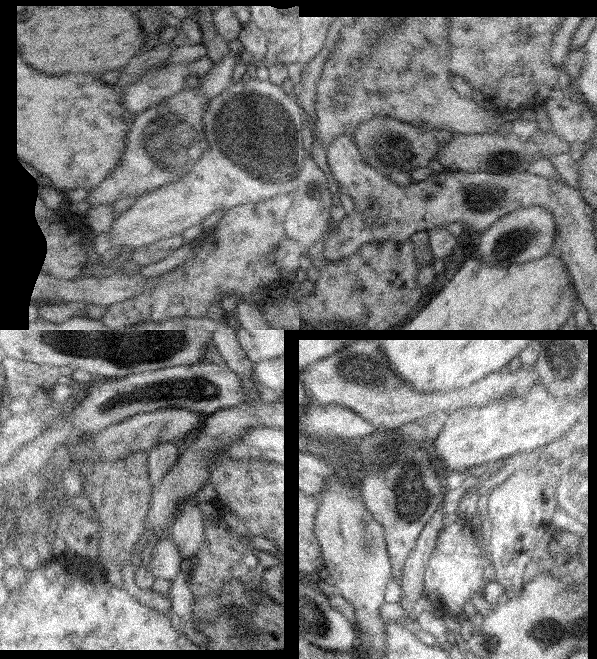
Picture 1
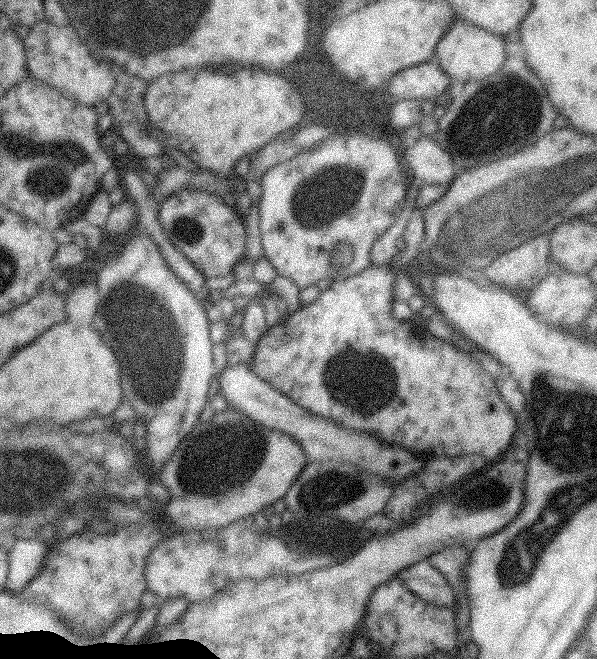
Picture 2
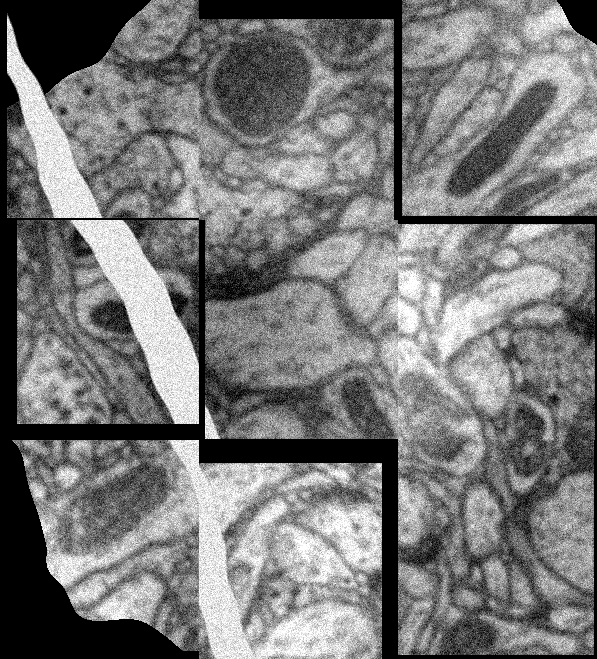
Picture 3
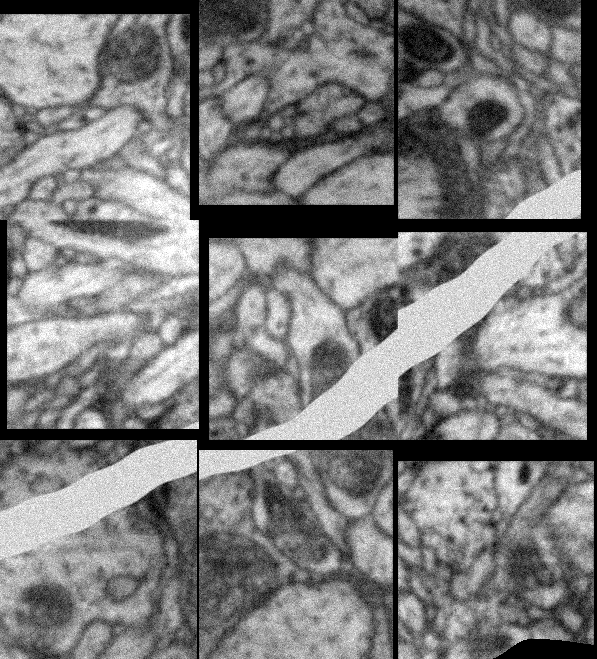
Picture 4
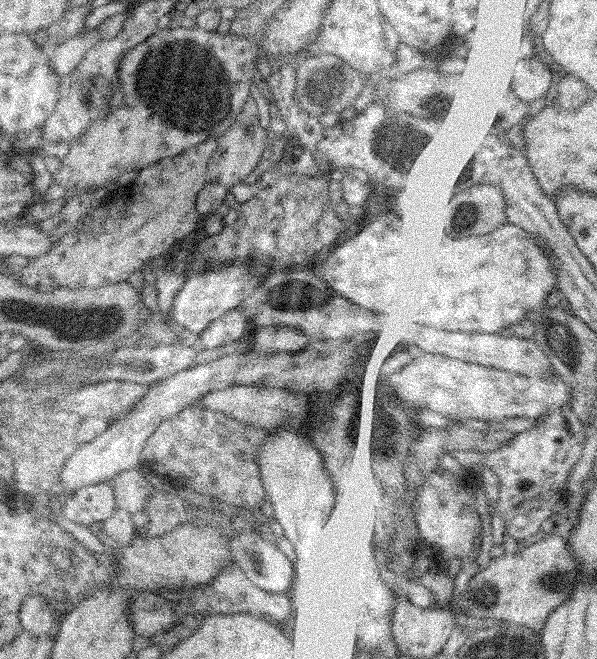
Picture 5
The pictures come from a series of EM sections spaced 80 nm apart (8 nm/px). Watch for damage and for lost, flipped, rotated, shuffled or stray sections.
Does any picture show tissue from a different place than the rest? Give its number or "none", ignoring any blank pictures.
2

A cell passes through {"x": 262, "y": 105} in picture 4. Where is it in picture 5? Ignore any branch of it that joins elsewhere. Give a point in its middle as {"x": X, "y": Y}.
{"x": 238, "y": 152}

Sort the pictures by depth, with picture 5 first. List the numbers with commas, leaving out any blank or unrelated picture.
5, 1, 3, 4

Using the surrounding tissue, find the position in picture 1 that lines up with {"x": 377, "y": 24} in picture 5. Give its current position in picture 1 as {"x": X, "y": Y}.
{"x": 444, "y": 87}

